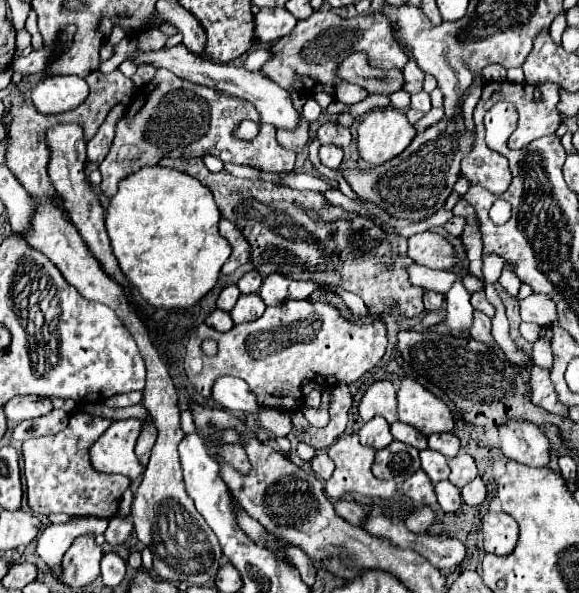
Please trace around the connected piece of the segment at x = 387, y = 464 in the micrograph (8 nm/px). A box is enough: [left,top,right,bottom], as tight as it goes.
[372,441,420,485]

